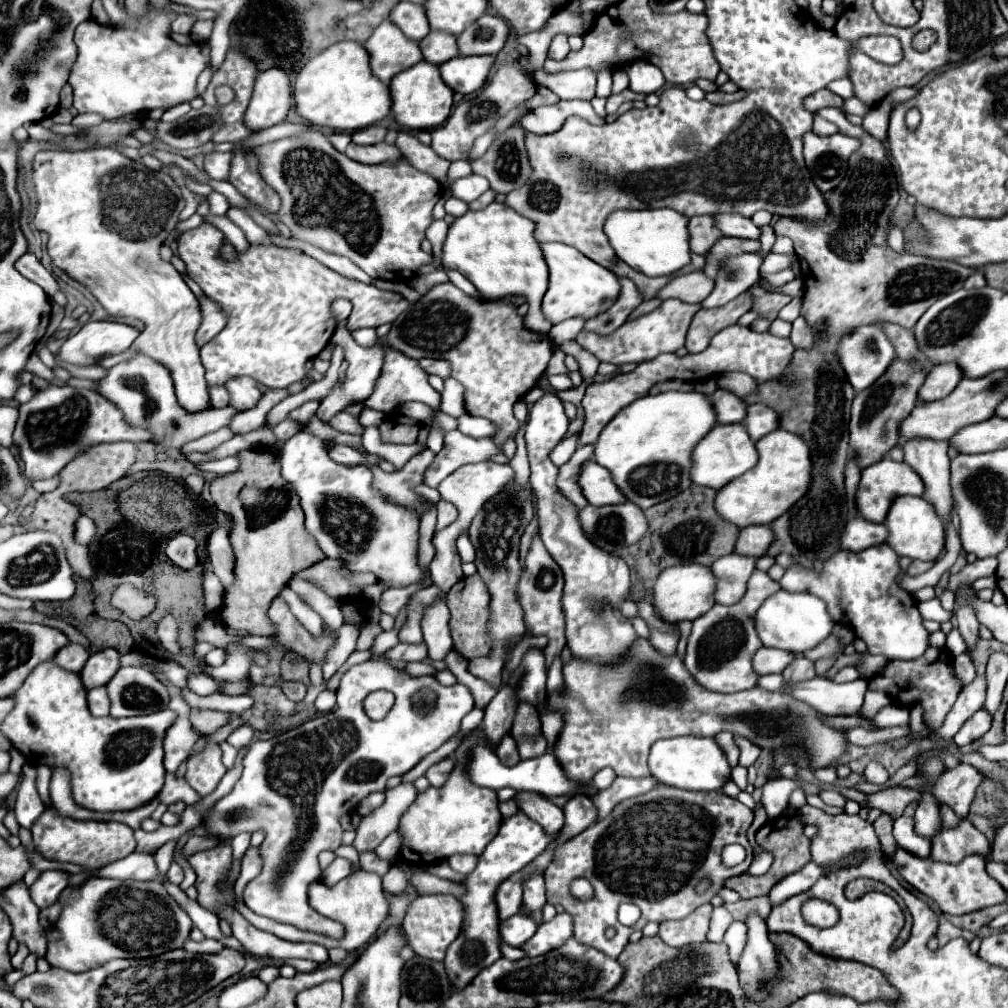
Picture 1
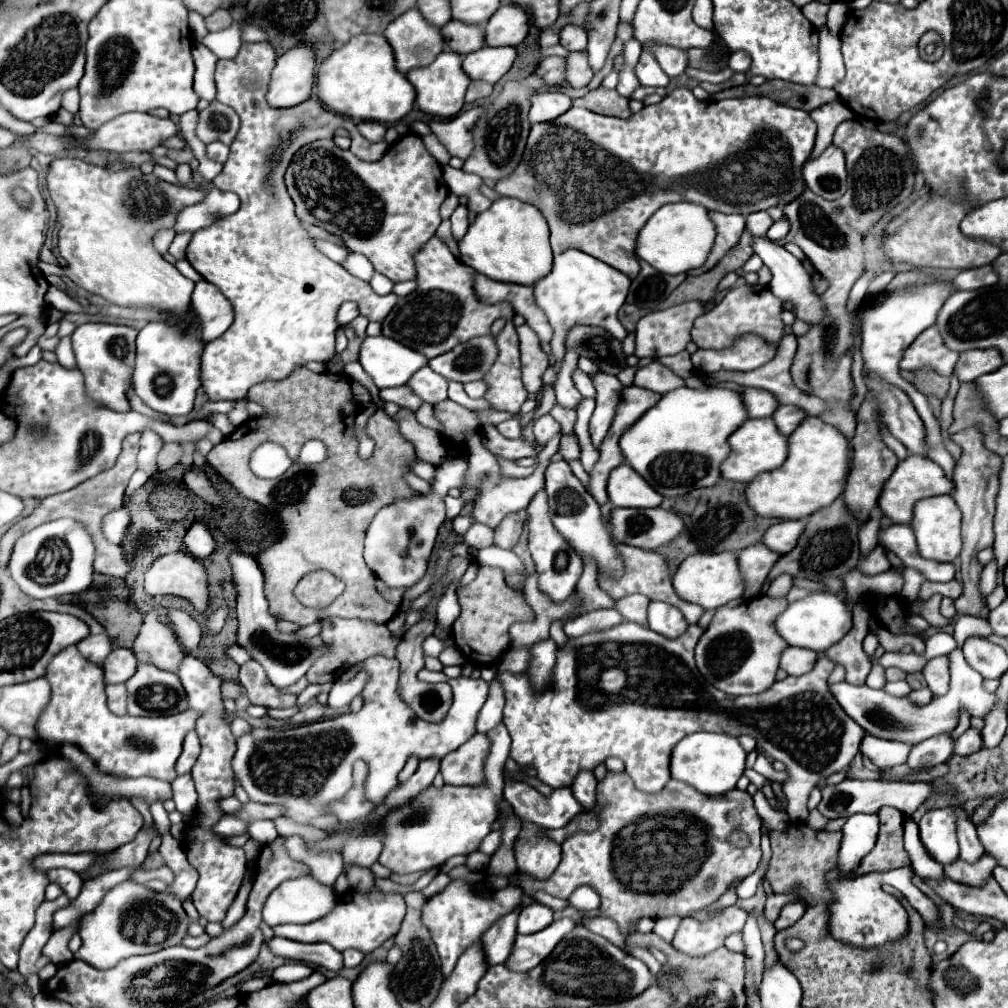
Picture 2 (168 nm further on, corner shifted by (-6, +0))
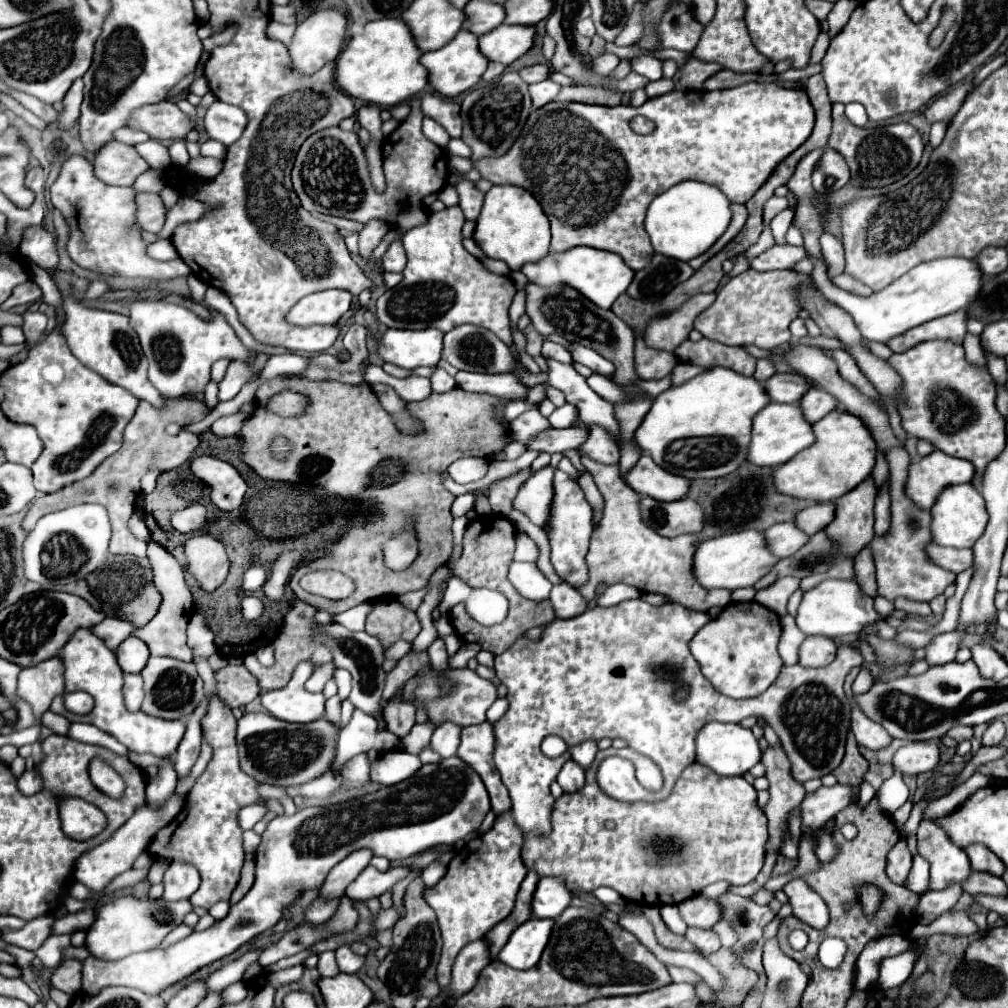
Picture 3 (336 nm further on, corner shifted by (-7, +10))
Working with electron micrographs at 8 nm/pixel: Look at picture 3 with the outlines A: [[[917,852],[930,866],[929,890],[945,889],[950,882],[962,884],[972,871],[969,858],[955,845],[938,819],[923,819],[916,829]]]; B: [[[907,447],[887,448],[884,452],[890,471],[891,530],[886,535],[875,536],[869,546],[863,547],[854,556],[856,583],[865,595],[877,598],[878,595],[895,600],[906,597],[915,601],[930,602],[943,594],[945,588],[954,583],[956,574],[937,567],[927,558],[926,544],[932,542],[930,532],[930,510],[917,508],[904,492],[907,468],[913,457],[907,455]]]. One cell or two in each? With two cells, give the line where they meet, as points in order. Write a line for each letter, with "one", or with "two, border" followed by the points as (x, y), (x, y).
A: one
B: two, border (868, 546), (872, 553), (875, 567), (876, 592), (878, 594)

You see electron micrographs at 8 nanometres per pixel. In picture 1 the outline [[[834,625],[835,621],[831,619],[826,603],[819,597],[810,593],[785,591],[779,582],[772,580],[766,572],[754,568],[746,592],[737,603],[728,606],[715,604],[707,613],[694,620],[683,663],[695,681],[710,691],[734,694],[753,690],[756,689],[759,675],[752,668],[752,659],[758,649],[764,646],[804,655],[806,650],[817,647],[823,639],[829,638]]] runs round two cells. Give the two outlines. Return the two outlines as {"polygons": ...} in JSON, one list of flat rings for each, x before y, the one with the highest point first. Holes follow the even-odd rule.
{"polygons":[[[754,568,753,575,750,576,749,583,744,596,733,605,715,604,707,613,698,617,692,623,692,632,687,639,686,655,683,657,683,663,690,675,692,675,701,687,705,687,710,691,734,694,745,690,756,689,759,675,752,668,752,659,754,653,762,648,762,643,755,629,754,616,764,600,773,593,777,593,781,589,779,582,772,580,764,571]],[[779,589,764,600,754,616,755,629,762,646,782,649,799,655,817,647,823,639,829,638,835,621,827,611,826,603,810,593,791,592]]]}

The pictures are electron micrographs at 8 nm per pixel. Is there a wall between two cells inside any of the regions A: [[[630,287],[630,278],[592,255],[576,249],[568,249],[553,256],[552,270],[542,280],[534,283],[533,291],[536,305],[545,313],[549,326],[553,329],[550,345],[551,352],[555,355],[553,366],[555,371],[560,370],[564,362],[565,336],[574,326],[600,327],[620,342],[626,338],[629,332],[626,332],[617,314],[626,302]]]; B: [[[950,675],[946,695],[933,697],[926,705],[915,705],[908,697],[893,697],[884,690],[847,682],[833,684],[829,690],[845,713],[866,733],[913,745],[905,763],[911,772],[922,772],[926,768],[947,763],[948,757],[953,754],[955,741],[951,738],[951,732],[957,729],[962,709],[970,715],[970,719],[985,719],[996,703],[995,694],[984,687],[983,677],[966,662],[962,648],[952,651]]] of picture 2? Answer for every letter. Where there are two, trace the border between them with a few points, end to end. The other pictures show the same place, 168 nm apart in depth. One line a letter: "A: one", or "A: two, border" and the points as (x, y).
A: one
B: two, border (950, 733), (943, 732), (913, 745)

